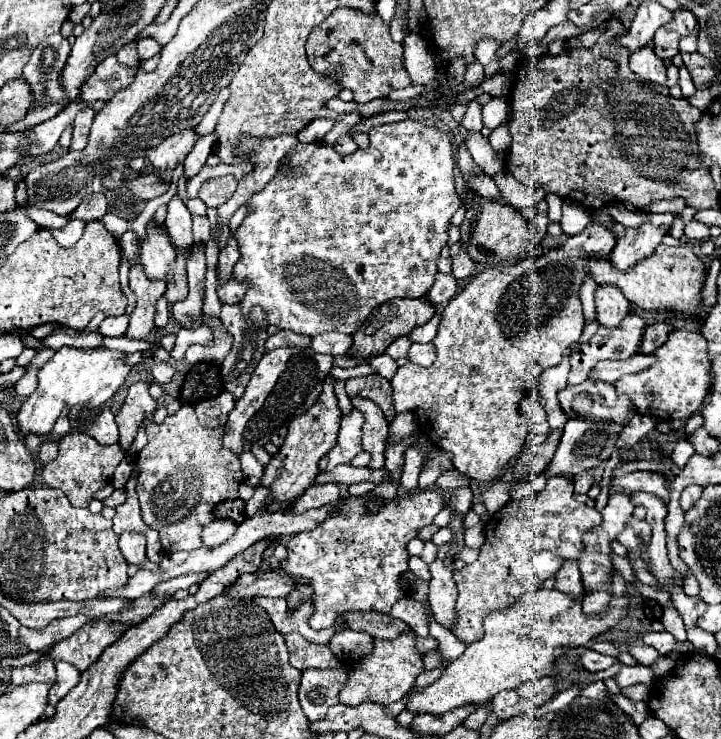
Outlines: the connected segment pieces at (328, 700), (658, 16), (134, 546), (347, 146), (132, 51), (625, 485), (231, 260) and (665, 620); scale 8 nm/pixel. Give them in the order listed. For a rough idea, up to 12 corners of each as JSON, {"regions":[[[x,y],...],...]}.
{"regions":[[[340,667],[302,673],[298,697],[310,721],[322,719],[346,677]],[[656,1],[640,5],[630,29],[614,41],[636,53],[672,13]],[[122,533],[120,551],[126,563],[146,561],[146,537]],[[350,135],[336,141],[334,149],[346,157],[358,149]],[[134,43],[116,53],[120,65],[140,69],[140,57]],[[634,471],[610,479],[610,493],[648,491],[668,503],[662,473]],[[234,237],[218,255],[218,281],[228,281],[240,259]],[[674,607],[660,621],[678,641],[686,641],[686,627]]]}

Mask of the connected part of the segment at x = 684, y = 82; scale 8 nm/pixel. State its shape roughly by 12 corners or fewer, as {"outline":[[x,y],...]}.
{"outline":[[680,69],[680,89],[682,95],[688,99],[696,87],[688,71]]}

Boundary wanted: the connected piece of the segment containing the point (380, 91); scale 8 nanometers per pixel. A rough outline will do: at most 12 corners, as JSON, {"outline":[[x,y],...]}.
{"outline":[[336,9],[312,69],[366,103],[410,85],[378,11]]}

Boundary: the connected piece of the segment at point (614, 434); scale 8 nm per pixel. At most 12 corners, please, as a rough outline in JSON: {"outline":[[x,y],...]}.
{"outline":[[570,419],[544,471],[578,475],[610,459],[620,427]]}

